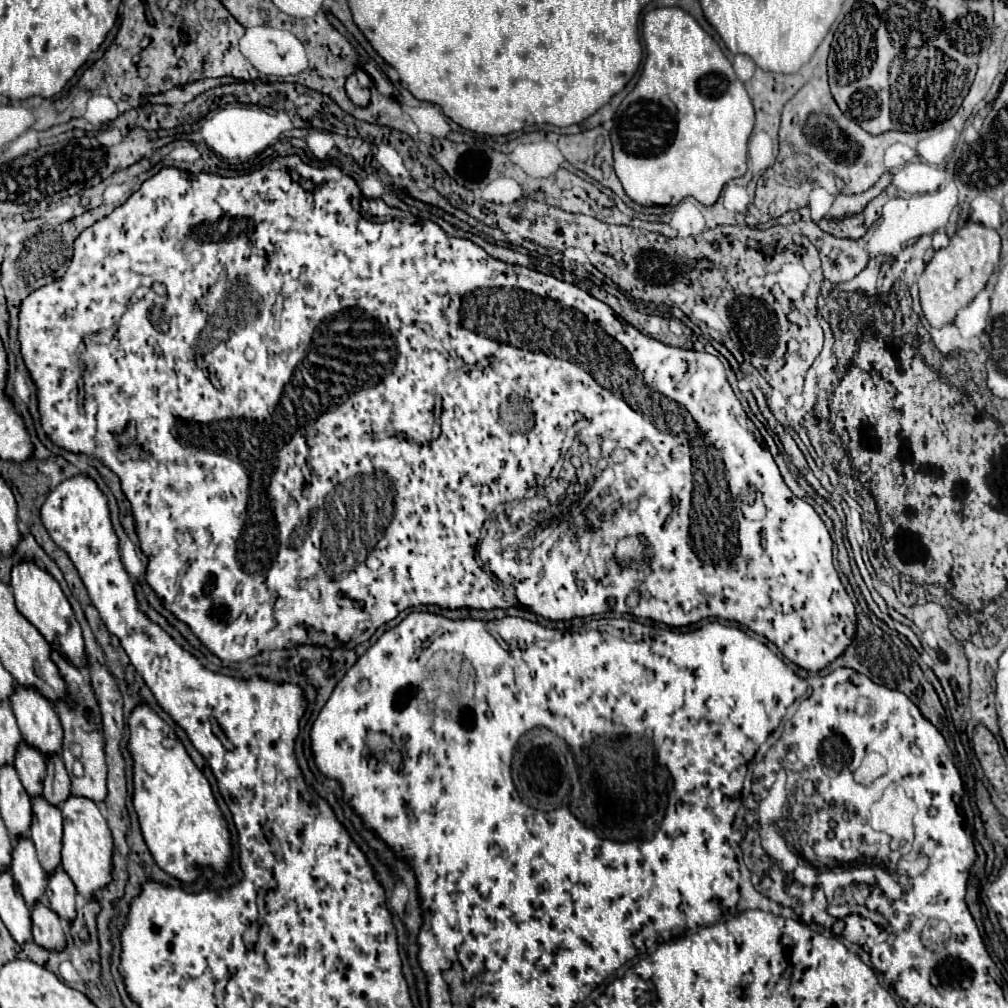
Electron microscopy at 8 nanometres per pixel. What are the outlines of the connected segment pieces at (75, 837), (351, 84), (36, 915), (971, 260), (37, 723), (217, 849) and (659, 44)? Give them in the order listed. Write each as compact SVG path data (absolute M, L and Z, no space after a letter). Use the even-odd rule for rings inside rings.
M68 796L66 802L60 804L62 818L64 818L64 836L62 836L62 868L66 874L72 878L74 886L78 892L82 892L88 900L94 898L96 890L104 888L110 882L110 872L112 872L112 836L108 830L108 824L96 806L96 802L86 800L84 796Z
M350 76L348 82L346 82L346 94L350 96L350 100L356 104L356 106L362 106L366 108L370 104L370 90L368 88L362 88L358 84L358 78L356 76Z
M46 902L34 904L30 908L30 918L32 918L32 938L36 944L48 948L48 950L62 950L64 948L64 924L60 916L50 910Z
M966 222L958 228L946 248L936 250L934 258L926 264L926 270L918 278L920 304L926 320L932 328L942 328L954 322L958 310L968 306L968 302L984 290L994 266L1000 258L1000 236L996 230L986 228L976 222Z
M16 684L10 696L10 706L16 714L22 738L42 754L60 754L62 726L54 704L36 688Z
M138 704L128 720L130 728L130 740L128 740L128 752L134 762L134 794L132 804L138 814L138 822L142 828L142 836L156 860L156 864L168 872L170 876L176 876L182 882L194 882L198 878L198 866L212 866L218 872L226 870L228 858L230 858L230 832L226 826L226 820L212 796L212 788L202 776L202 772L196 768L196 764L190 760L186 748L176 738L176 732L146 704Z
M656 8L656 10L646 12L644 22L642 22L642 36L644 36L644 42L646 42L646 62L644 62L644 68L642 68L642 74L640 74L636 88L622 100L620 108L616 110L614 128L610 132L612 148L614 148L614 170L618 174L618 180L622 182L624 192L634 202L638 202L640 206L676 206L678 202L682 202L688 196L696 198L704 206L714 206L724 184L728 180L734 180L734 178L740 178L740 176L746 174L746 144L748 144L748 138L750 138L752 128L754 128L752 100L746 94L744 84L736 78L734 68L728 62L728 58L722 54L720 46L684 10L680 10L680 8Z

